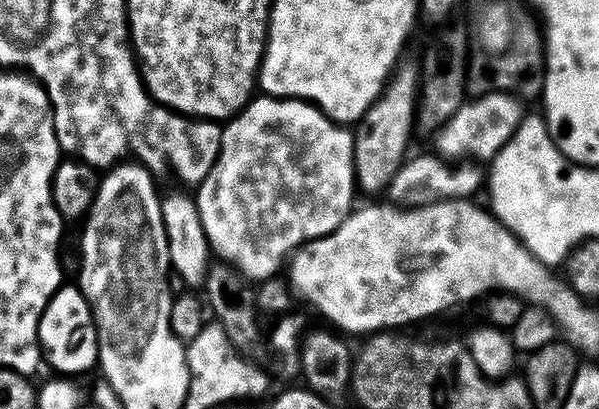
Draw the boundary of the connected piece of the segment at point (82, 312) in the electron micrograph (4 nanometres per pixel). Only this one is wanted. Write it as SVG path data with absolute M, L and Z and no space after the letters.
M64 283L49 299L39 320L38 344L43 345L43 353L48 363L63 375L81 373L93 369L98 362L99 336L95 330L95 320L91 305L74 284Z

